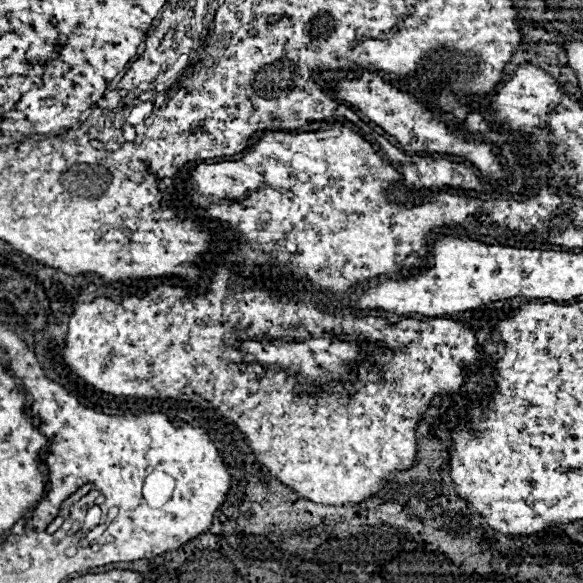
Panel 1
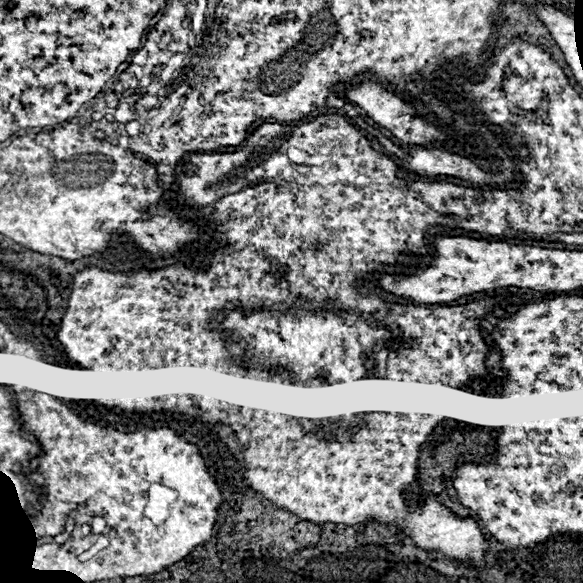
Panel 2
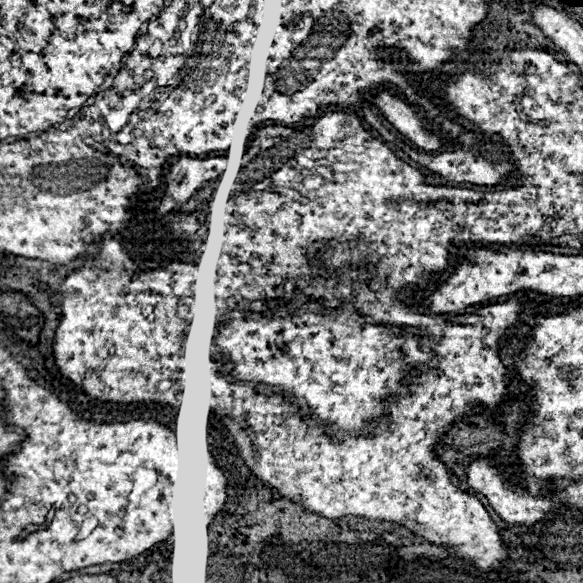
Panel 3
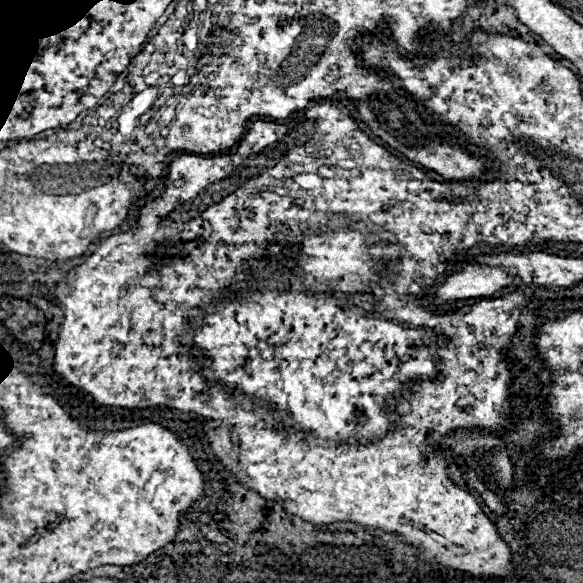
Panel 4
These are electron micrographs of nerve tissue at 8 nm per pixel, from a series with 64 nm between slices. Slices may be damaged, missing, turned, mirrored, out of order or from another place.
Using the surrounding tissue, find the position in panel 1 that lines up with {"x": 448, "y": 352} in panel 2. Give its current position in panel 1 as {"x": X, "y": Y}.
{"x": 449, "y": 365}

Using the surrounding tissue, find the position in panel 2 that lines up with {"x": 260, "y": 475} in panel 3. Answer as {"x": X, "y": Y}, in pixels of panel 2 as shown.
{"x": 247, "y": 490}

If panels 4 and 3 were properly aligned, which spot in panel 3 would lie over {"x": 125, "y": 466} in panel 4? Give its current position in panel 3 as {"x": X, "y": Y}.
{"x": 114, "y": 465}

